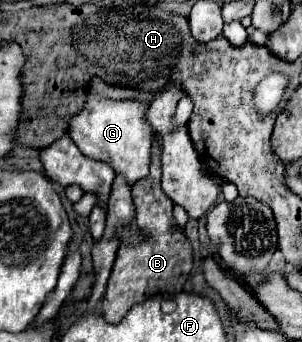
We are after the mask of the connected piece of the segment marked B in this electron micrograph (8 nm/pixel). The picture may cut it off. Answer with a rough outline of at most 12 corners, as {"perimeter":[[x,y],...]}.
{"perimeter":[[161,144],[133,184],[143,242],[117,252],[101,312],[119,322],[149,294],[175,294],[191,242],[161,188]]}

